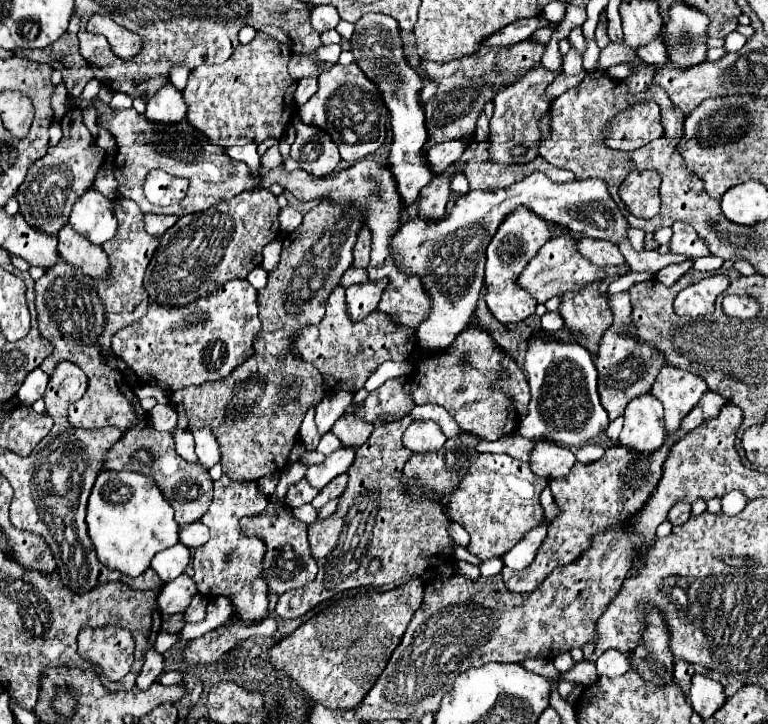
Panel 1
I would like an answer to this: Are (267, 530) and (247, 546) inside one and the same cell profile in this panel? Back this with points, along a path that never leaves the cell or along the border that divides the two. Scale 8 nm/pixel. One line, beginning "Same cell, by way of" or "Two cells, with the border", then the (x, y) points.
Two cells, with the border (265, 511), (253, 518), (242, 518), (240, 524), (244, 534), (259, 536), (266, 545), (263, 577), (267, 582), (270, 592)

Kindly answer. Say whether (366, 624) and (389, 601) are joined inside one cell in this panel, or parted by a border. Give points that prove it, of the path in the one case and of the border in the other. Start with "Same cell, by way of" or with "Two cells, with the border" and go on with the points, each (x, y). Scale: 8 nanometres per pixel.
Same cell, by way of (371, 606)

